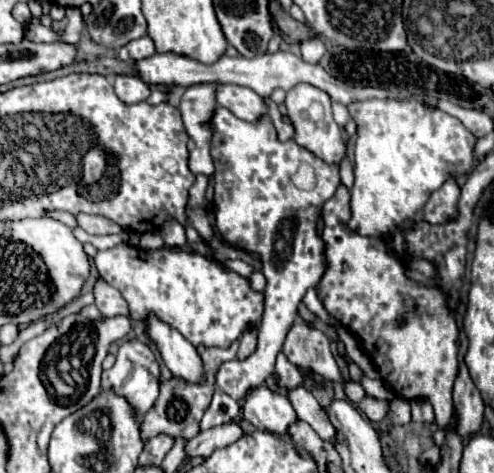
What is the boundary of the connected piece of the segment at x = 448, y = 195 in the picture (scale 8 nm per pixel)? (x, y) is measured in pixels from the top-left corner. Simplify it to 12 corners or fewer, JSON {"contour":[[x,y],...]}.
{"contour":[[454,179],[430,195],[424,207],[428,223],[458,217],[460,187]]}

